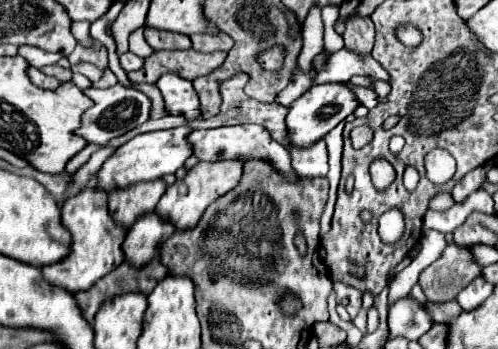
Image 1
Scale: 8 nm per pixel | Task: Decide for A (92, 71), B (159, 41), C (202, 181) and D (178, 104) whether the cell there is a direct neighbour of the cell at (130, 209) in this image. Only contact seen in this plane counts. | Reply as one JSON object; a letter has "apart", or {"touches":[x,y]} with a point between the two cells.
{"A":"apart","B":"apart","C":{"touches":[160,198]},"D":"apart"}

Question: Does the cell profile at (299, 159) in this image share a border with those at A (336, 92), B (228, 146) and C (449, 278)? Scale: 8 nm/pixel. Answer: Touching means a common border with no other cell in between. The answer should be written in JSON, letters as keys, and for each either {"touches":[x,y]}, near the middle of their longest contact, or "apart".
{"A":{"touches":[306,146]},"B":{"touches":[291,162]},"C":"apart"}

